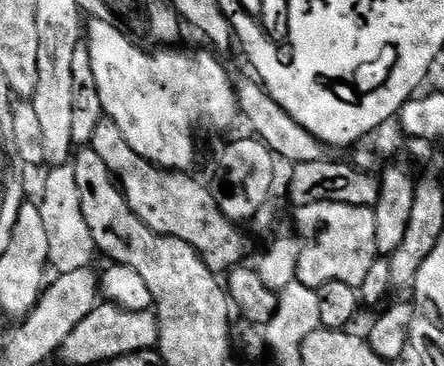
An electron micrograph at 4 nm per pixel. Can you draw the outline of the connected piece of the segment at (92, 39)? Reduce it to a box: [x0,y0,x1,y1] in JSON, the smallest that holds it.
[85,18,240,171]

